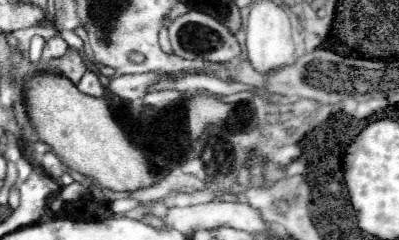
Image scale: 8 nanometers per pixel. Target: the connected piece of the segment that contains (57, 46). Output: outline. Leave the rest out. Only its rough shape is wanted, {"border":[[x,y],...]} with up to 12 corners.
{"border":[[57,35],[45,43],[43,59],[67,53],[67,43]]}

